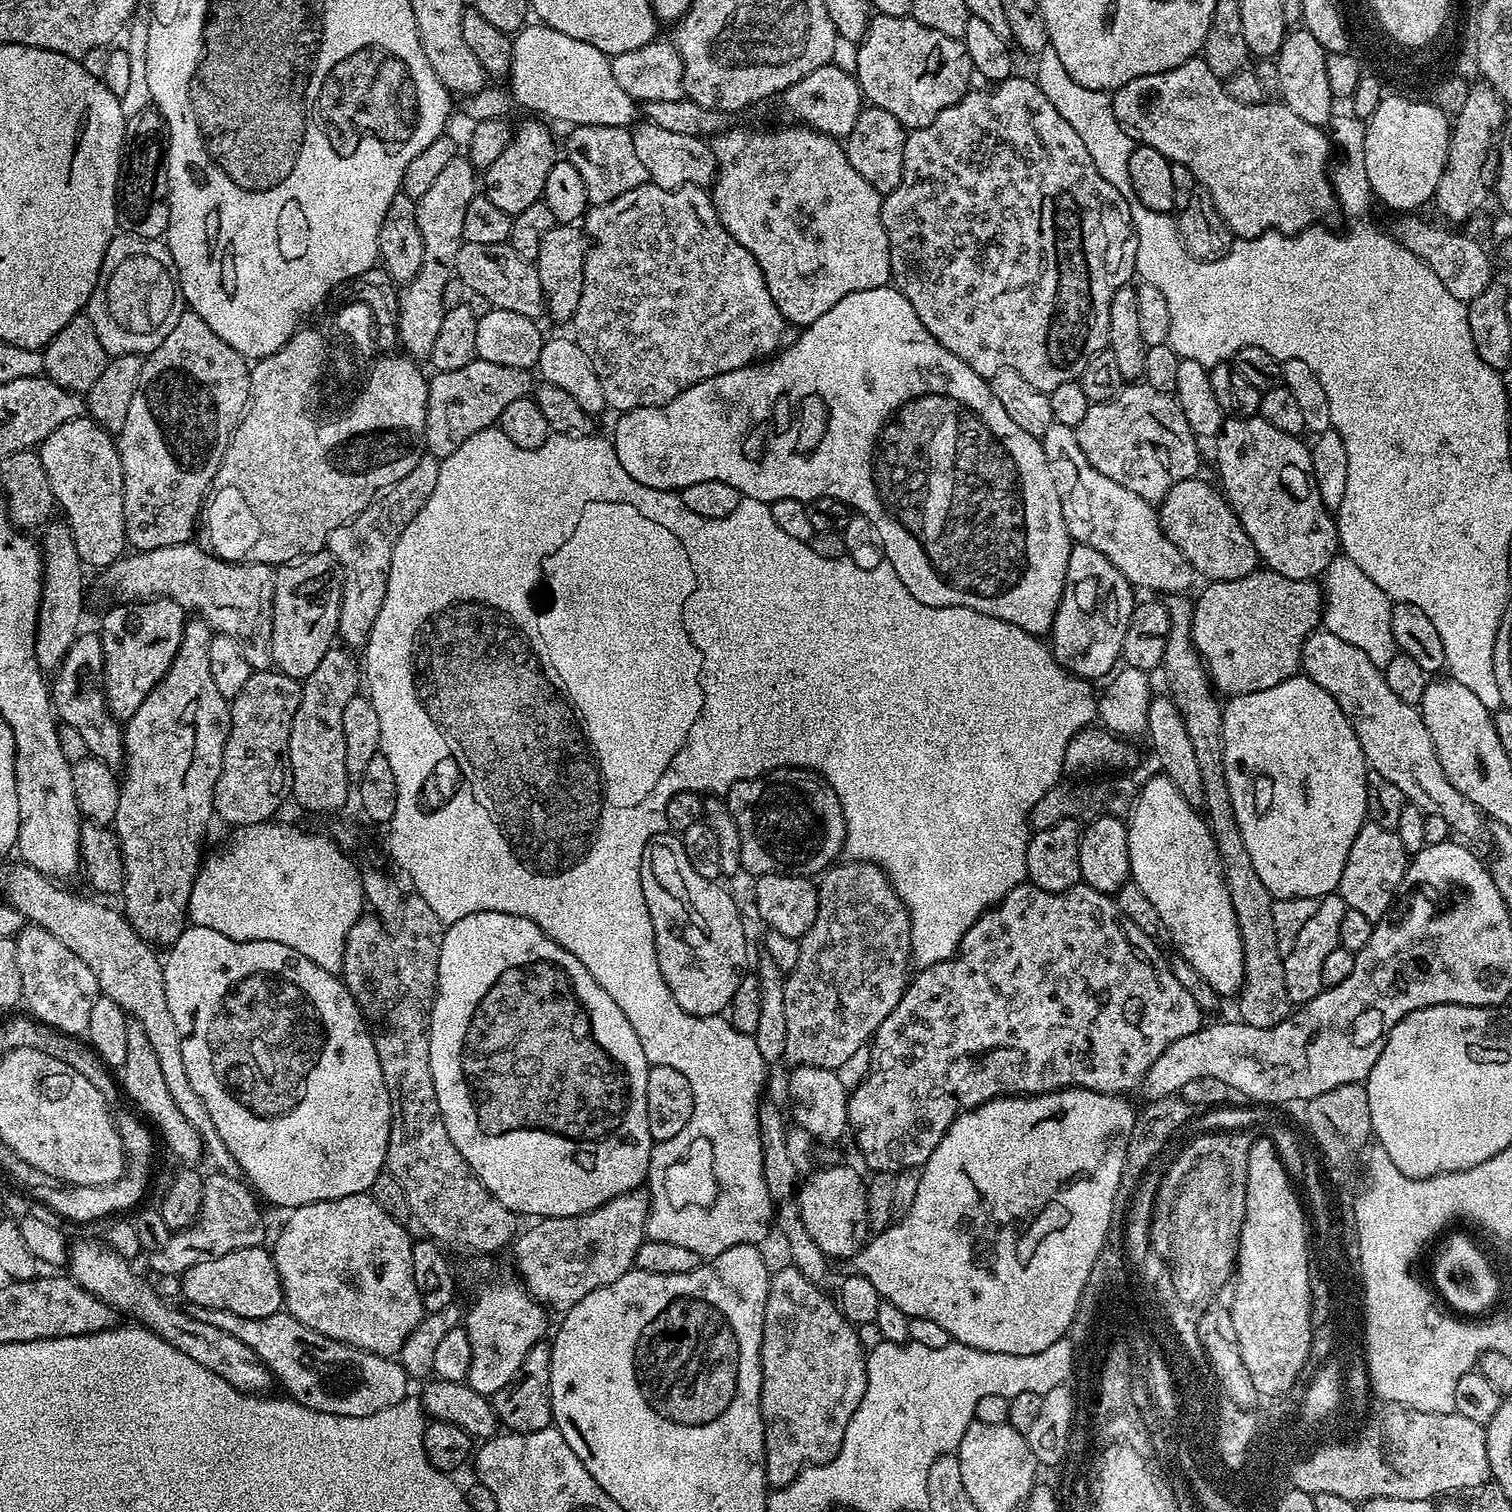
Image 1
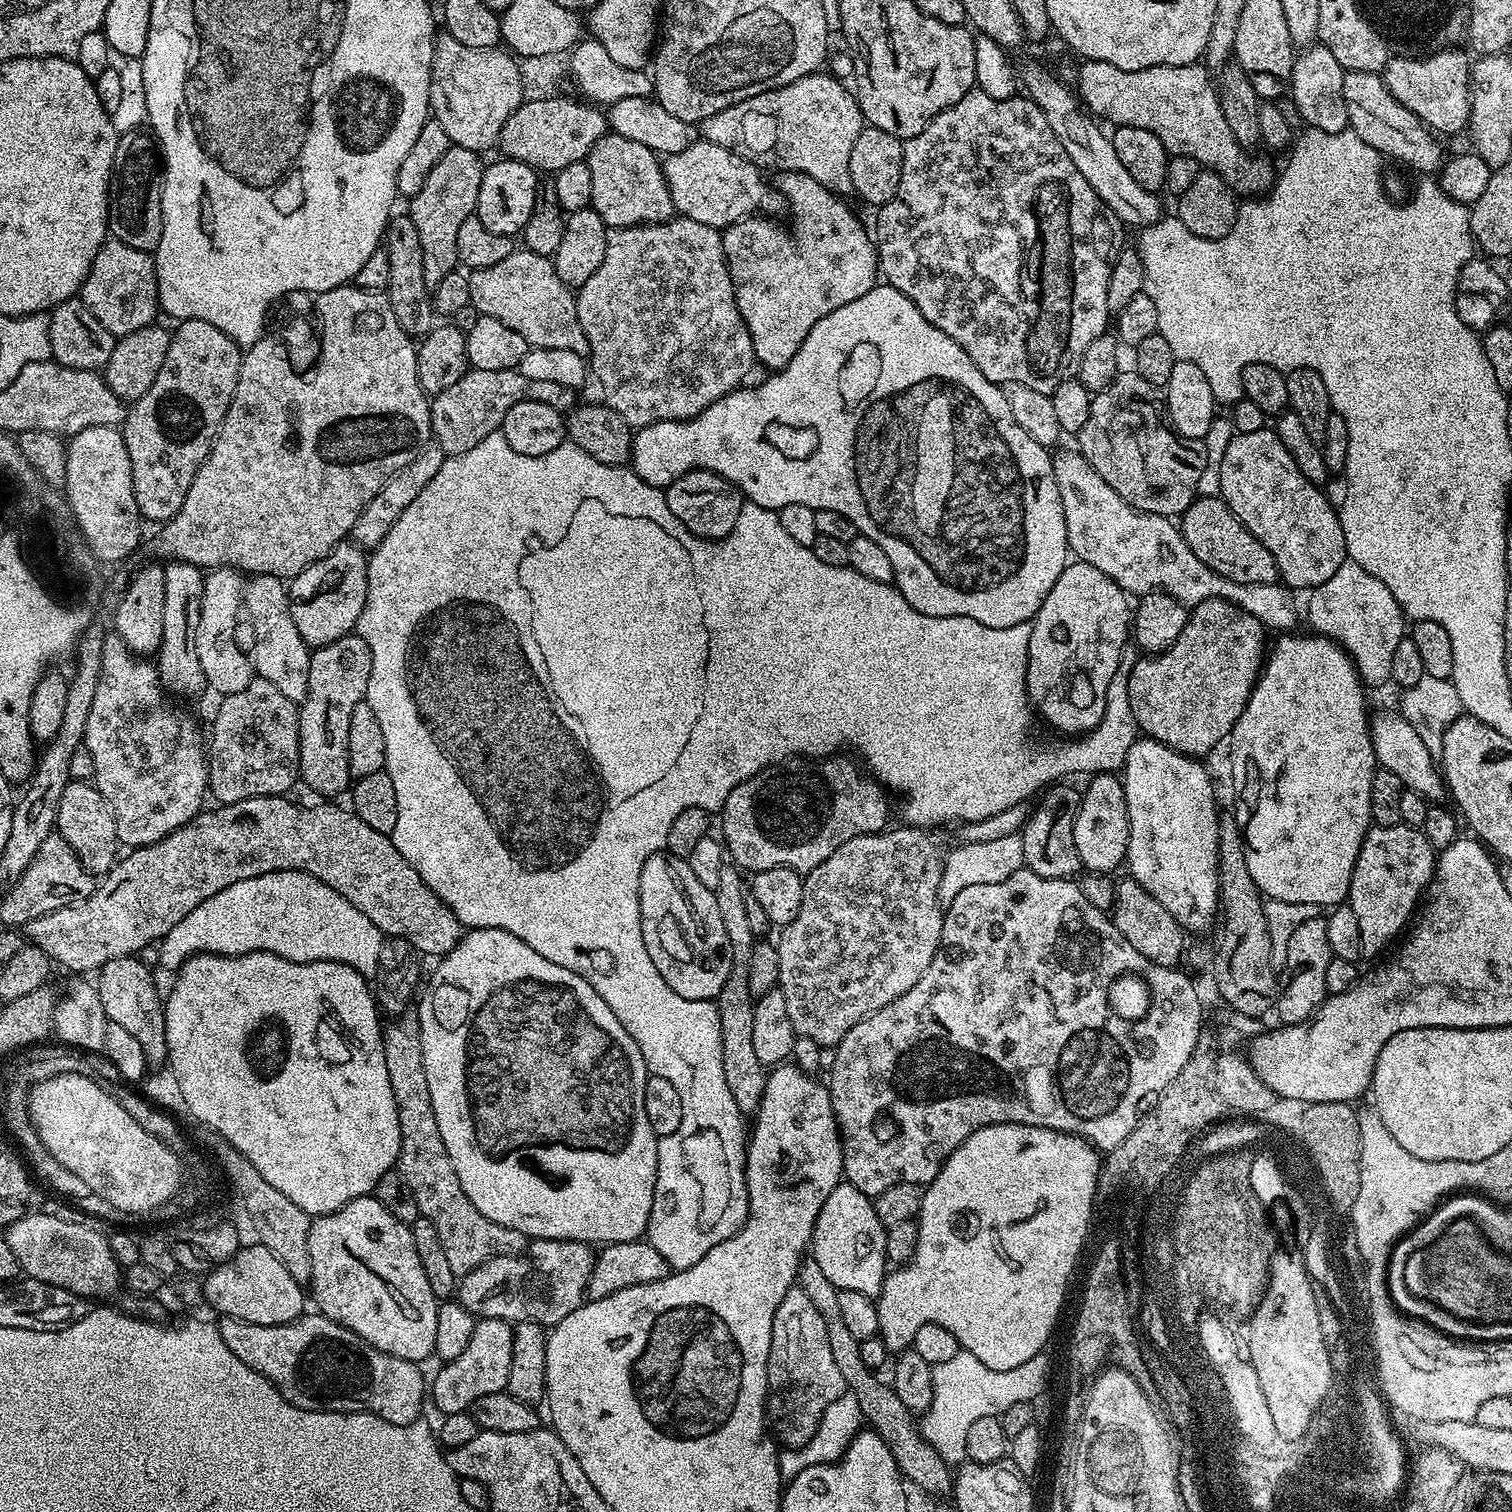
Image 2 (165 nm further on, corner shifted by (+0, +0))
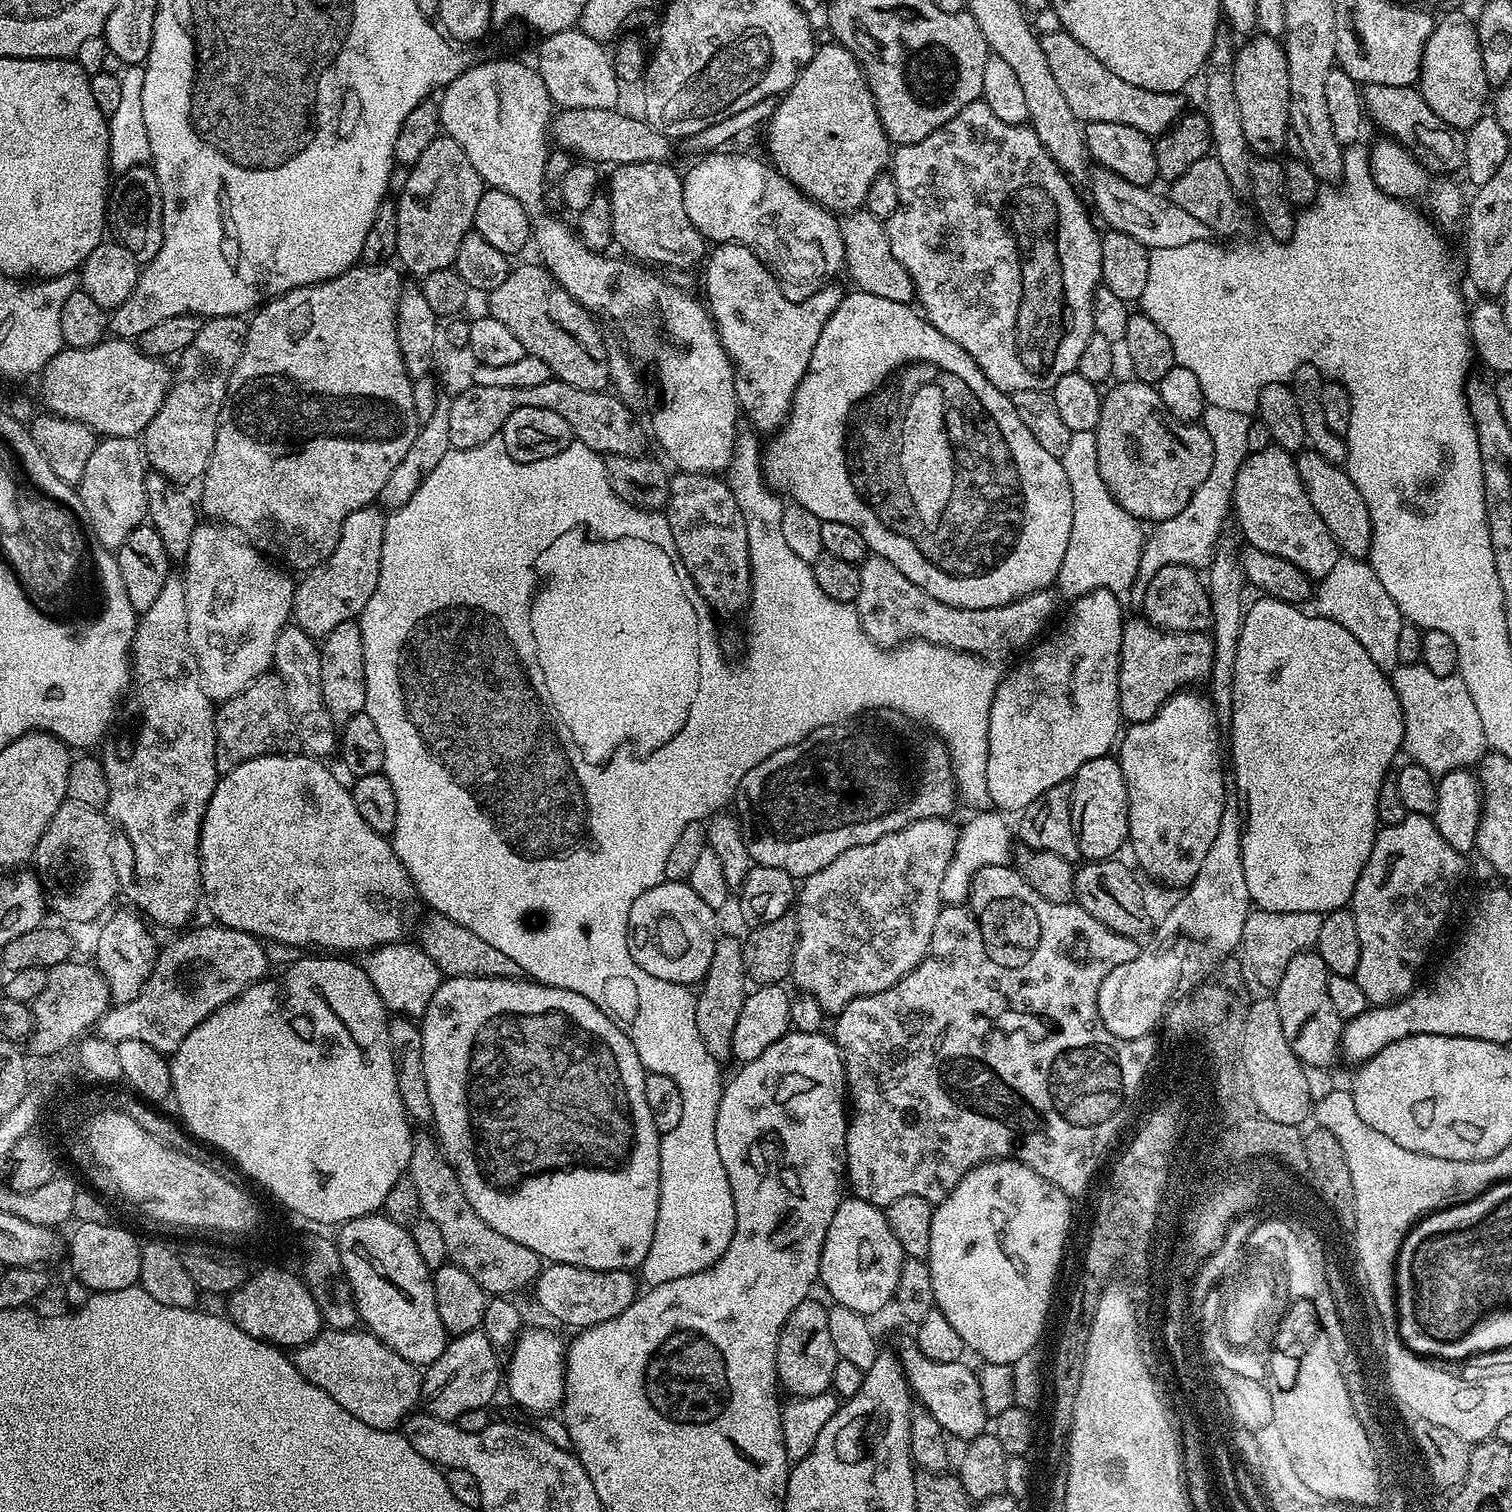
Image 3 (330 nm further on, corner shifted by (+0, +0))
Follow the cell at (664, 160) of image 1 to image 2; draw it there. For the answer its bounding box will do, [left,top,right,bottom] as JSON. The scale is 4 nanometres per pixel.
[662,138,786,229]

